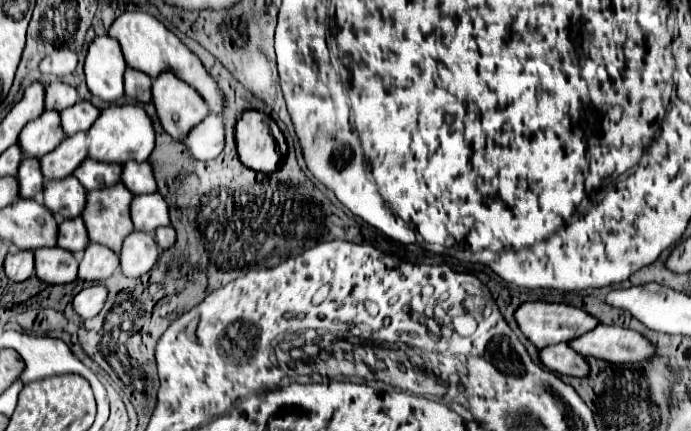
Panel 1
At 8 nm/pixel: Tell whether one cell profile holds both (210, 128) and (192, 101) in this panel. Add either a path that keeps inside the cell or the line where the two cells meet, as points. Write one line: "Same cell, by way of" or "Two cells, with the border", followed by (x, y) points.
Two cells, with the border (184, 141), (187, 139), (188, 134), (191, 133), (192, 128), (200, 125), (200, 122), (203, 122), (209, 113)

